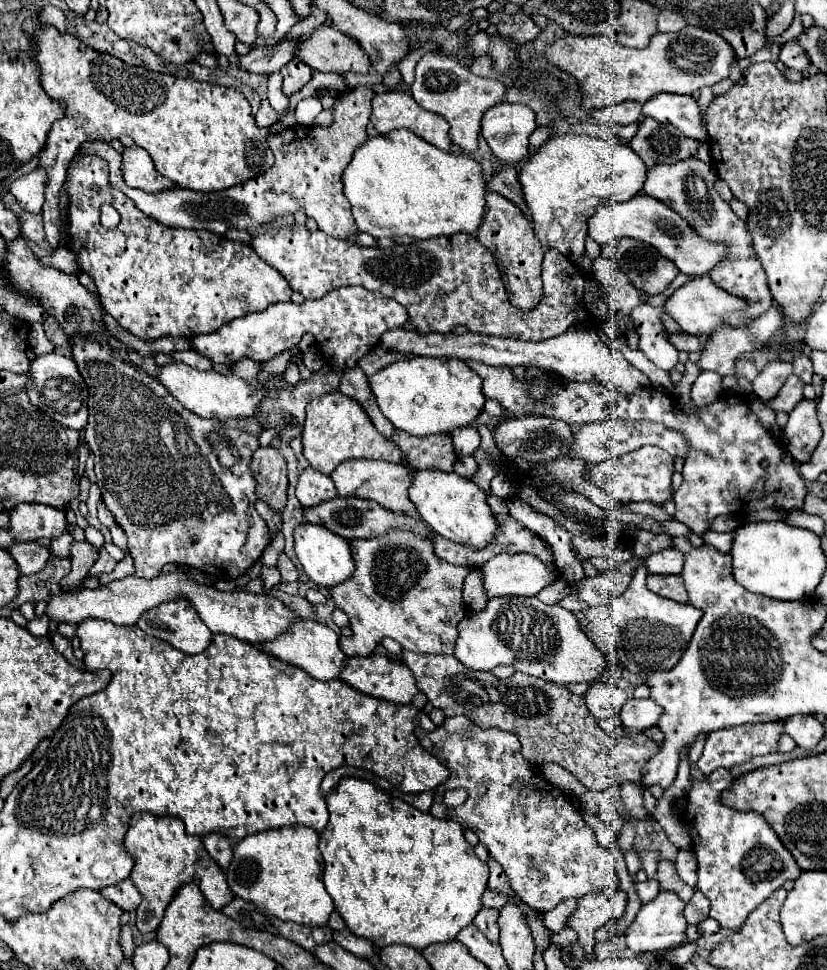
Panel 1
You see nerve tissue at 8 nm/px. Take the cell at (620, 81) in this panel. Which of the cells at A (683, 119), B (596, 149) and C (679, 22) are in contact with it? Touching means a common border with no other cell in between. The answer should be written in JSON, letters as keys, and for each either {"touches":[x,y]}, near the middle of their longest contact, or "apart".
{"A":{"touches":[667,92]},"B":"apart","C":{"touches":[673,31]}}

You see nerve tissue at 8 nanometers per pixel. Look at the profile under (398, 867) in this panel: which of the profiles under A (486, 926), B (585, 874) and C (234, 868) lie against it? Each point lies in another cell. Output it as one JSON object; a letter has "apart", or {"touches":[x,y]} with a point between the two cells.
{"A":{"touches":[476,914]},"B":{"touches":[447,818]},"C":{"touches":[322,872]}}

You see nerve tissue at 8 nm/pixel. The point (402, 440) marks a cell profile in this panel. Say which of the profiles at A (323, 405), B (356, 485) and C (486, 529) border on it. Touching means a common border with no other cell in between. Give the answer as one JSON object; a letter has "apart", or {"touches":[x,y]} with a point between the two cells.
{"A":{"touches":[398,447]},"B":{"touches":[408,465]},"C":{"touches":[434,469]}}

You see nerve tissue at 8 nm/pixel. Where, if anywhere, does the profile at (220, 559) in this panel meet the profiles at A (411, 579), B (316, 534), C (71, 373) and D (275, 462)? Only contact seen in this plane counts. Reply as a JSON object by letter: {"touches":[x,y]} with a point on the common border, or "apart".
{"A":"apart","B":"apart","C":{"touches":[86,389]},"D":{"touches":[254,473]}}

